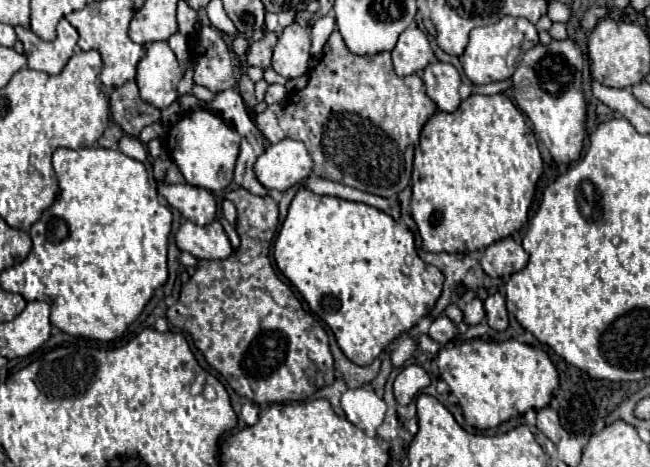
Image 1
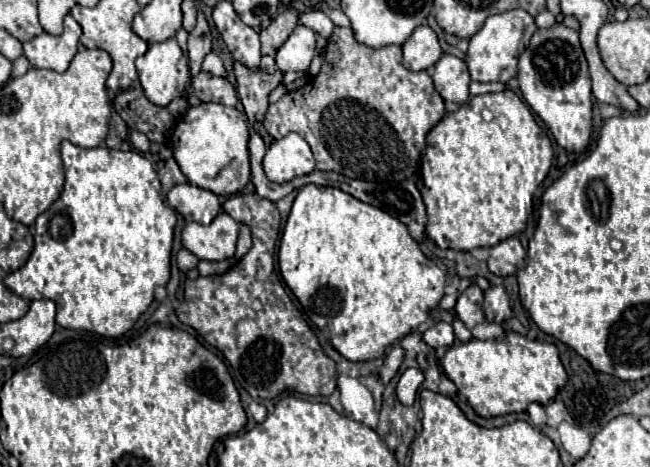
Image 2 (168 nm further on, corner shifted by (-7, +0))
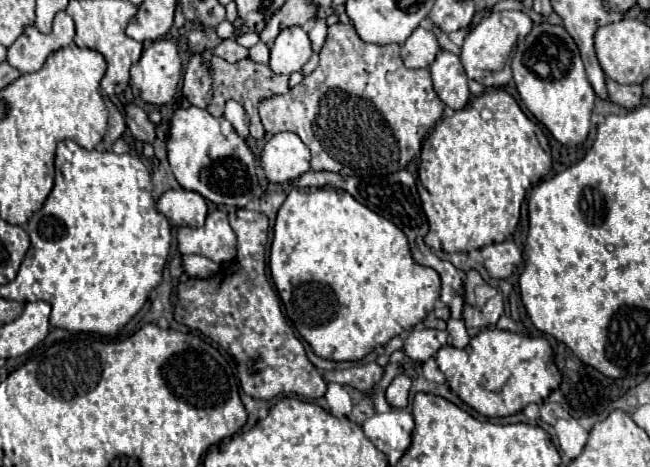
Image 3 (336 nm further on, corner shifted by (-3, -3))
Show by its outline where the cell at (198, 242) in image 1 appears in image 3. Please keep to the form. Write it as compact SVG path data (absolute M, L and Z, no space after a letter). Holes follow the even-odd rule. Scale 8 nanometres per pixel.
M215 209L207 215L203 227L181 227L177 231L177 243L183 255L197 253L221 265L235 257L237 239L227 221L227 213L223 209Z

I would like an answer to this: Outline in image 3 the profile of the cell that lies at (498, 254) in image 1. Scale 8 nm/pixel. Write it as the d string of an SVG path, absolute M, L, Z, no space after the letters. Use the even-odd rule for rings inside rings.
M503 241L503 243L493 243L493 245L487 245L481 249L485 261L485 269L487 273L493 277L493 279L507 279L511 277L521 261L523 261L523 255L521 255L521 249L513 243L513 241Z

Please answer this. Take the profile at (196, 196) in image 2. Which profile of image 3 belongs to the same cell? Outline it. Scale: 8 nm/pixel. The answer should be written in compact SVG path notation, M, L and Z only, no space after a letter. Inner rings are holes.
M171 189L159 197L157 211L163 213L177 227L183 227L183 225L203 227L205 215L207 215L207 203L195 191Z

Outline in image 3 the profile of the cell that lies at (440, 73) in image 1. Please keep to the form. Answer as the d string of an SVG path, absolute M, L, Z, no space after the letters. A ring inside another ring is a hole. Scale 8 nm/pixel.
M439 51L429 71L439 99L451 109L463 109L469 101L469 89L467 89L467 75L459 57L449 51Z

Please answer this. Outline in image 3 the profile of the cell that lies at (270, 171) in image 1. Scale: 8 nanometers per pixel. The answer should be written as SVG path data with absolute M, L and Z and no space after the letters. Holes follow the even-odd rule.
M291 131L275 133L263 147L261 165L271 183L287 183L309 171L311 153Z

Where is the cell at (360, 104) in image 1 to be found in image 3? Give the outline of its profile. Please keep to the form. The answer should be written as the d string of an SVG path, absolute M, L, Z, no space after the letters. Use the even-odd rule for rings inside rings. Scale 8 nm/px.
M337 23L337 25L329 27L325 45L321 49L319 67L311 75L303 75L303 81L299 85L291 87L287 93L261 99L259 101L259 115L261 115L261 121L263 121L267 137L271 137L271 135L275 135L279 131L293 131L293 133L297 133L301 137L301 141L311 151L311 169L313 171L333 171L333 173L339 173L339 175L345 175L345 177L349 177L349 175L363 175L363 177L367 177L367 175L389 175L389 173L405 169L405 165L421 151L421 141L427 135L427 131L443 117L443 103L437 97L437 93L433 91L429 69L407 69L403 65L403 61L401 61L399 45L395 45L395 43L391 43L391 45L367 43L367 41L363 41L357 35L357 31L355 31L355 27L351 23L347 23L347 25L345 23Z

